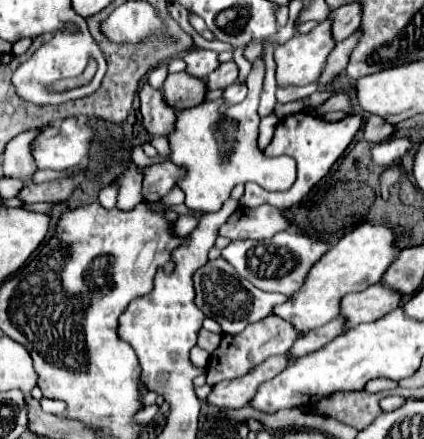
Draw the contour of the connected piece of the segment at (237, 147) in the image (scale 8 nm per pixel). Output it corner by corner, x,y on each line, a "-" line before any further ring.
262,57
252,63
252,71
248,75
248,97
235,105
230,105
226,113
220,113
224,104
223,98
204,101
190,109
180,109
176,113
174,129
166,135
170,153
152,157
152,163
174,163
184,169
184,175
176,179
176,185
186,193
186,207
196,211
214,213
218,211
226,199
230,199
230,191
238,183
258,183
268,191
286,191
292,187
296,179
296,163
290,157
272,159
264,155
258,147
258,101
264,79
264,61

